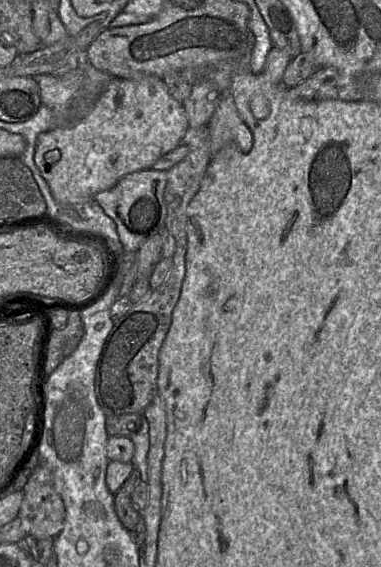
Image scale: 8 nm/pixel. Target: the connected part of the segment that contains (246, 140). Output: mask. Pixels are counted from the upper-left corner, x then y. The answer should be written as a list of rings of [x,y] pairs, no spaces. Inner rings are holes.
[[[224,92],[217,108],[208,123],[211,157],[225,145],[234,142],[247,153],[252,148],[253,136],[241,119],[233,97]]]

